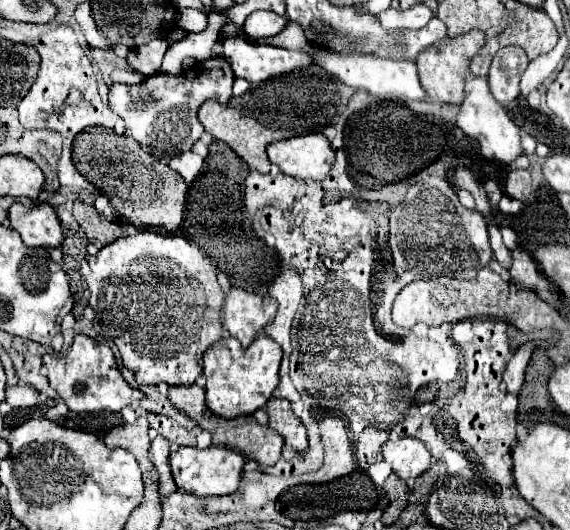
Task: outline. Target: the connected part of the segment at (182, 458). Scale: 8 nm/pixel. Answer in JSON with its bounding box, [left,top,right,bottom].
[170,446,246,496]

